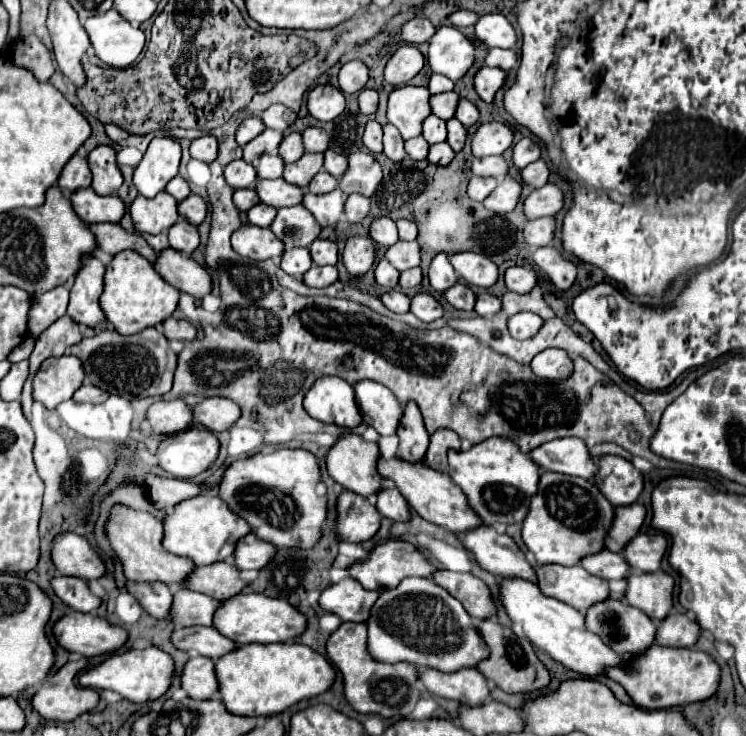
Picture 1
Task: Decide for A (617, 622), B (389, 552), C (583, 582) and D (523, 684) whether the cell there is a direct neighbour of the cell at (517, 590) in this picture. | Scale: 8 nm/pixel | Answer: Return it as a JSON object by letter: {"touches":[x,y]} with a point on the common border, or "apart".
{"A":{"touches":[600,639]},"B":"apart","C":{"touches":[559,599]},"D":{"touches":[530,642]}}

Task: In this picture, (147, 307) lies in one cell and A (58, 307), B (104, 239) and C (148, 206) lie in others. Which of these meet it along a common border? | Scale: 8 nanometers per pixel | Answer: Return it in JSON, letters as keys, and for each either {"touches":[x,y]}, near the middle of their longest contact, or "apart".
{"A":"apart","B":{"touches":[131,249]},"C":"apart"}

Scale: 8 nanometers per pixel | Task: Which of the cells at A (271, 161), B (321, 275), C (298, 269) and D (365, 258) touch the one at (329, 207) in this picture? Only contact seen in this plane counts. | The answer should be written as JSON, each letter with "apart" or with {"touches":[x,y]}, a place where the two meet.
{"A":"apart","B":"apart","C":"apart","D":"apart"}

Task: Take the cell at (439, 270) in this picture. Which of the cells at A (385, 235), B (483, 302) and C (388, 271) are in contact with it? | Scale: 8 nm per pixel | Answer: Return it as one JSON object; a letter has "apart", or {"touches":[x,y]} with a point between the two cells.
{"A":"apart","B":"apart","C":"apart"}

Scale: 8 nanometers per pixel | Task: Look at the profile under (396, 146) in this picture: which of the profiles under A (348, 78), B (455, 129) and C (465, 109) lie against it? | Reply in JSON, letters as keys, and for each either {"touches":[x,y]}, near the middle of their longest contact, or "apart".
{"A":"apart","B":"apart","C":"apart"}

